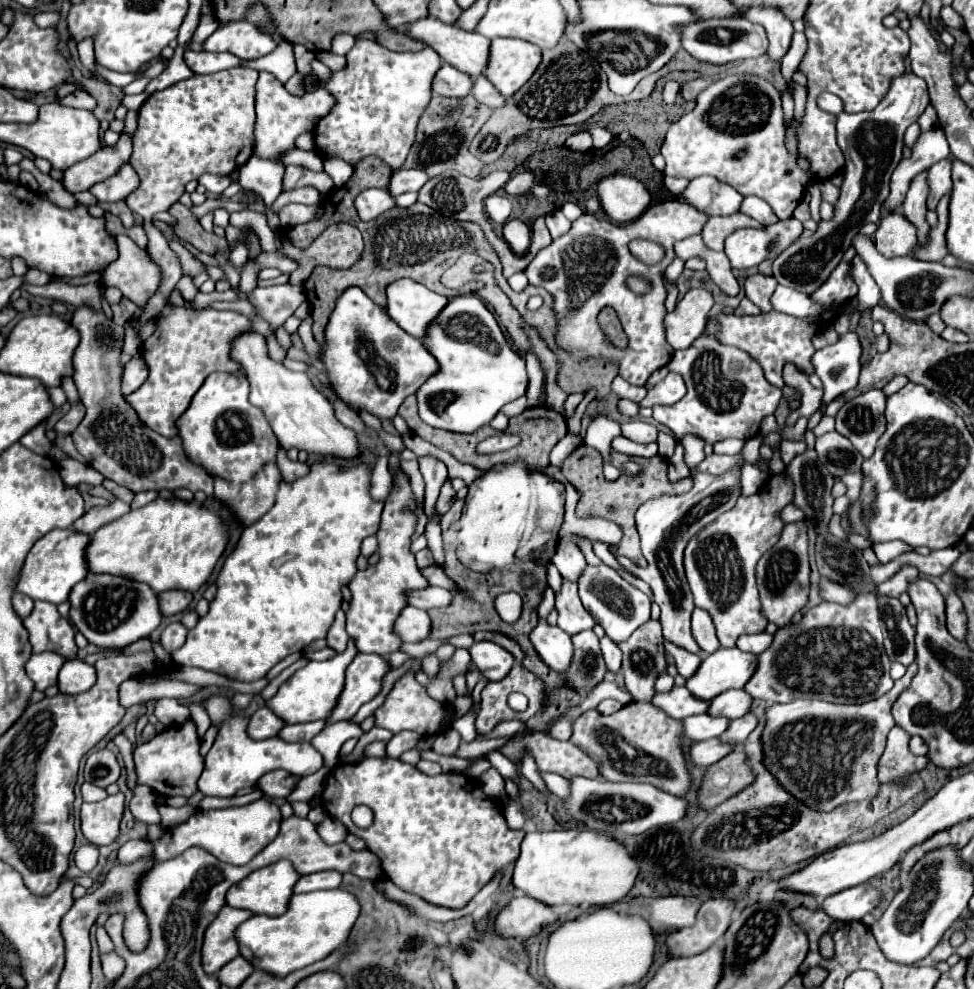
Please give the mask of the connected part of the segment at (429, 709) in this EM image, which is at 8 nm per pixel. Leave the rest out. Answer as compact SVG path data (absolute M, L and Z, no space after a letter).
M409 673L407 677L401 677L387 695L387 701L375 711L375 725L389 729L391 733L399 733L403 729L417 731L419 735L437 735L441 733L449 723L449 707L431 699L427 689L415 681L415 675Z

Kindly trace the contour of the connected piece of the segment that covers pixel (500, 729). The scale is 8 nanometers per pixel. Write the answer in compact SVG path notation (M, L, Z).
M509 720L499 723L489 734L486 736L478 736L478 739L492 739L497 737L512 736L515 733L519 732L525 723L519 720Z

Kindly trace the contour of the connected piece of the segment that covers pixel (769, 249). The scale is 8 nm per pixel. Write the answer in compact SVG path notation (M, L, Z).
M785 219L775 225L761 229L737 229L725 239L725 255L731 261L731 267L749 269L757 267L765 259L775 259L777 253L783 253L803 231L801 221Z

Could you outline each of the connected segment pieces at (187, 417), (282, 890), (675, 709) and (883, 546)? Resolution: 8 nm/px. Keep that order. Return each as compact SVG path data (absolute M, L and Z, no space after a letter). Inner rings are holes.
M211 373L205 379L205 385L195 393L189 409L177 419L177 431L183 441L185 455L211 477L221 477L229 483L249 483L255 479L257 471L267 465L275 463L277 447L275 433L271 431L267 419L263 417L261 409L255 409L249 403L249 381L243 373Z
M277 861L275 865L267 865L263 869L257 869L251 875L247 875L245 879L241 879L239 883L231 885L231 889L227 891L227 905L235 907L235 909L251 911L253 915L277 917L287 911L287 901L293 893L295 879L299 879L299 873L295 873L295 869L291 869L291 863Z
M677 685L667 693L655 691L651 703L657 705L661 711L665 711L673 719L683 719L683 717L707 711L707 701L699 701L691 697L691 693L685 687L677 687Z
M889 541L889 543L875 543L875 545L873 545L873 551L877 553L877 559L879 559L881 563L889 563L889 561L893 561L897 555L915 551L915 547L907 545L905 541Z

